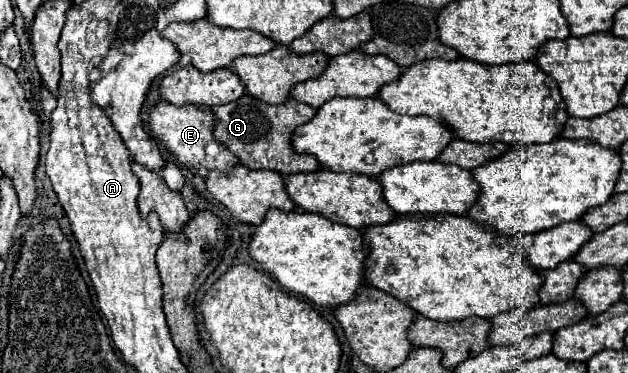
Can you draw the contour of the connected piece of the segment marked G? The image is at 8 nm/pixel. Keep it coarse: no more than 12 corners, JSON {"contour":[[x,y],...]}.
{"contour":[[243,95],[213,107],[213,135],[241,165],[283,175],[321,165],[291,149],[317,109]]}

